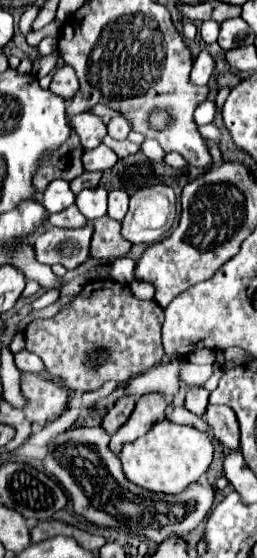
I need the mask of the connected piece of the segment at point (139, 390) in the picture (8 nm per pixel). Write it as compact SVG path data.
M175 358L167 364L157 364L155 368L151 368L149 372L143 372L135 378L131 378L127 384L121 384L113 394L109 394L106 398L99 401L96 406L98 409L104 409L108 404L113 404L121 396L145 396L145 394L163 394L165 398L171 398L177 390L179 390L179 376L177 376L177 364L181 360Z

